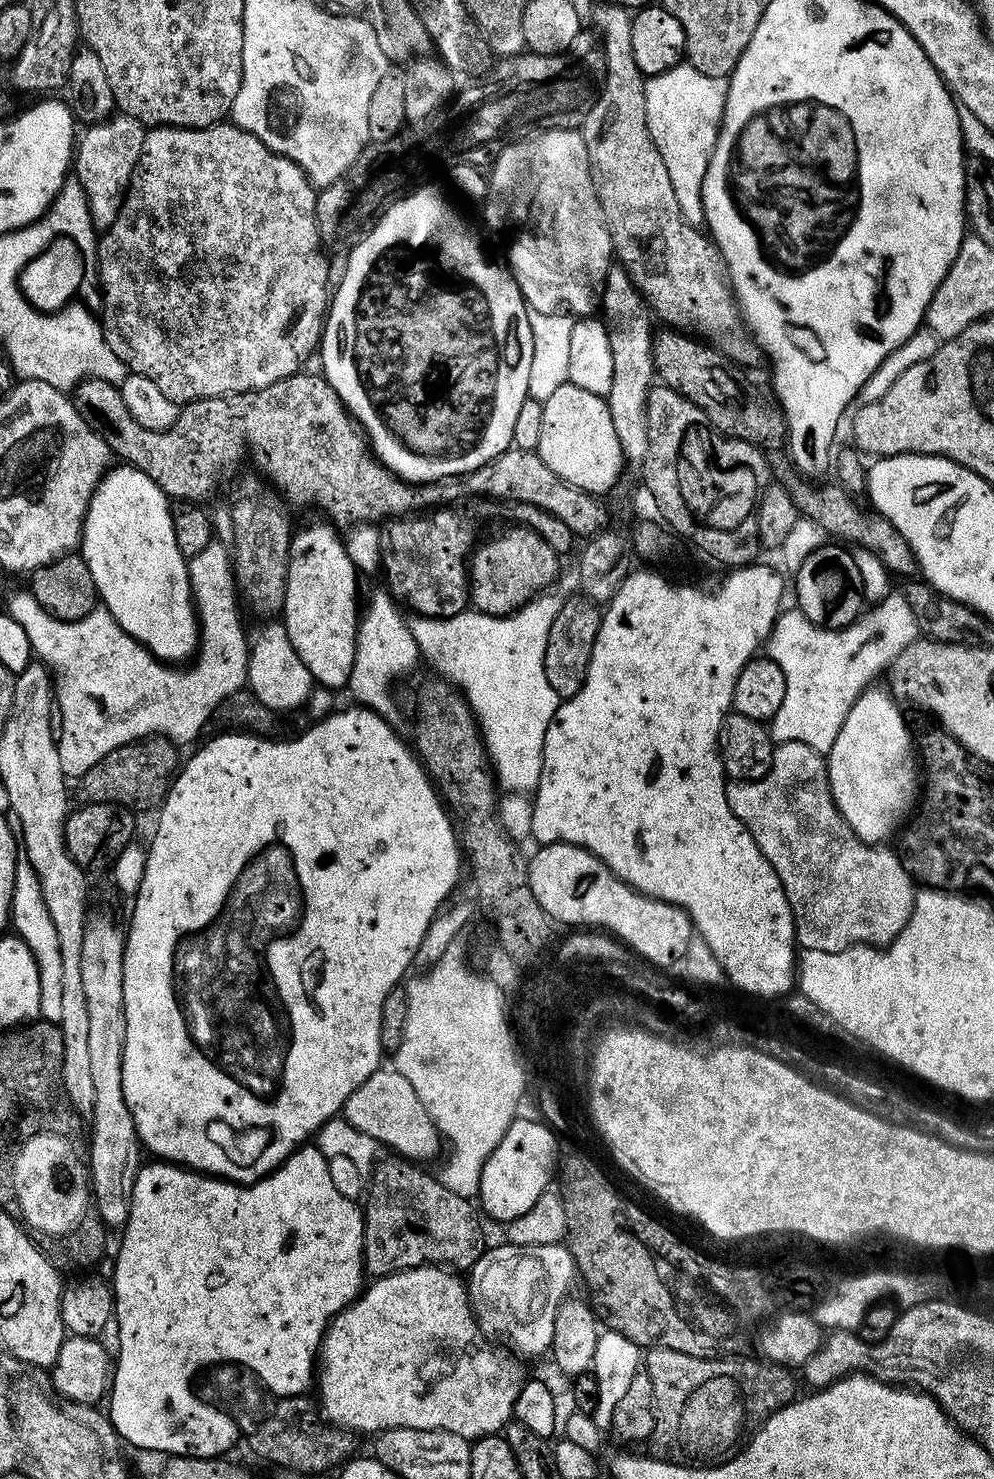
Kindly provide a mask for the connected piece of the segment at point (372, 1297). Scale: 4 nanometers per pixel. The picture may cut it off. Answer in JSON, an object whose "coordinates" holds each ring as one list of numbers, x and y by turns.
{"coordinates":[[424,1264,421,1268,411,1268,410,1270,402,1270,401,1272,395,1272,389,1276,381,1276,373,1279,371,1283,367,1285,361,1291,360,1295,356,1297,352,1303,348,1304,338,1315,332,1318,331,1324,329,1324,327,1330,324,1332,324,1340,320,1343,320,1351,318,1353,318,1388,320,1384,320,1412,319,1415,323,1417,327,1423,334,1424,338,1428,347,1428,349,1433,361,1434,360,1432,372,1432,371,1434,379,1434,386,1431,388,1428,413,1428,414,1430,446,1430,450,1434,458,1434,463,1440,469,1442,480,1439,481,1436,494,1436,497,1435,513,1419,513,1412,515,1410,515,1400,519,1396,522,1385,522,1377,520,1378,520,1368,503,1352,500,1348,491,1348,489,1341,482,1335,479,1323,469,1305,468,1302,468,1290,463,1279,460,1280,455,1271,449,1270,444,1266,437,1266,434,1264]]}

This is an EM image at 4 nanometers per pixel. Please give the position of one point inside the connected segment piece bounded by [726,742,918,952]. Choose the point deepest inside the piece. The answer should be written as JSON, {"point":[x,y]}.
{"point":[842,892]}

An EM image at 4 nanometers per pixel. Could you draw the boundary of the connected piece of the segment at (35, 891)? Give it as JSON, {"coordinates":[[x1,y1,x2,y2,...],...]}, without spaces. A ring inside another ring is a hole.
{"coordinates":[[26,858,17,859,16,862,10,924,15,935,24,940,26,946,30,946,38,962,38,978,42,982,40,1016,58,1022,62,1018,62,950,58,946,58,930,54,928,50,910,46,910,46,902,42,898,38,874,34,874,34,866,30,866]]}

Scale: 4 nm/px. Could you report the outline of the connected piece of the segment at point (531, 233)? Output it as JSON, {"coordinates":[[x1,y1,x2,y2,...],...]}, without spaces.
{"coordinates":[[553,128,509,144,491,165,490,184,508,207,516,227,508,248,510,271,524,295,529,309,551,316,587,317,602,296,608,269,614,264,612,235,592,181,592,167,586,154,583,135,570,128]]}

